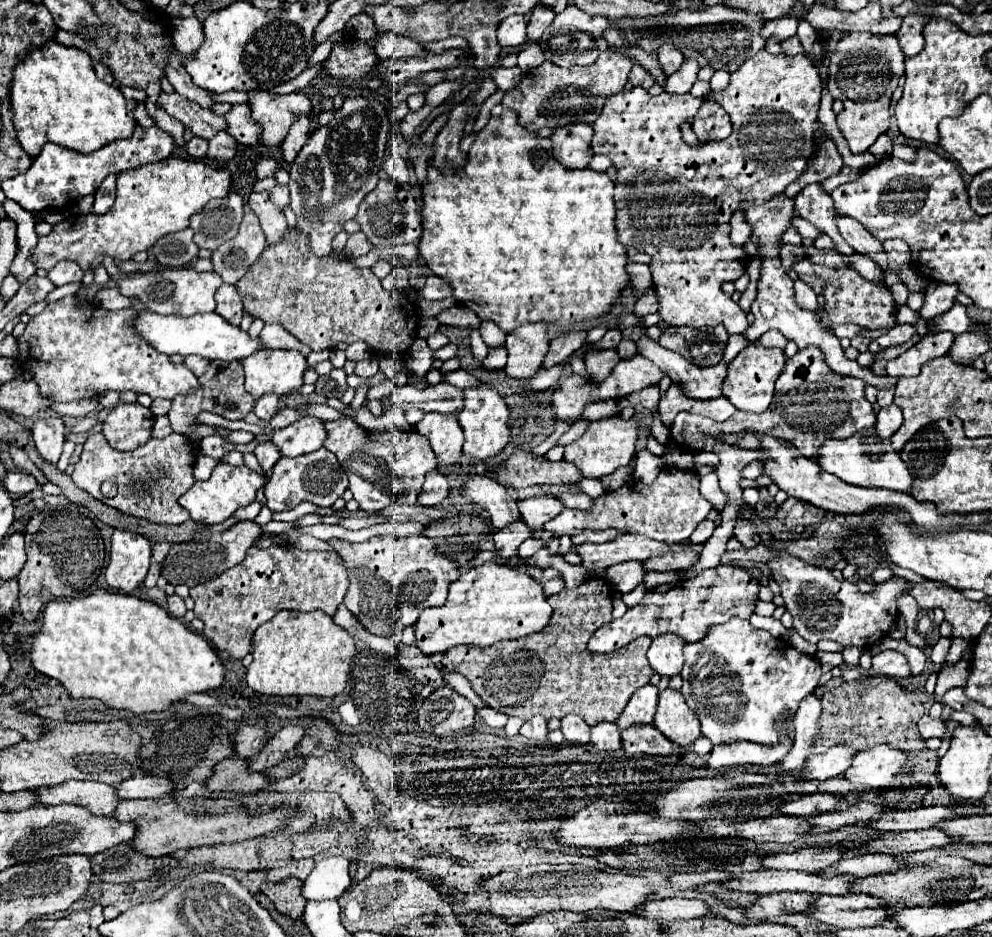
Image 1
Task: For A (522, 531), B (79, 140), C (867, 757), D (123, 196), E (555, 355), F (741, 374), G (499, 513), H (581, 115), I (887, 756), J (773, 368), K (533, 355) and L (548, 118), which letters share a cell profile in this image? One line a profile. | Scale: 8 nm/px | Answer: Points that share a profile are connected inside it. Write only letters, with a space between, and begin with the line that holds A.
A
B
C I
D
E
F J
G
H L
K

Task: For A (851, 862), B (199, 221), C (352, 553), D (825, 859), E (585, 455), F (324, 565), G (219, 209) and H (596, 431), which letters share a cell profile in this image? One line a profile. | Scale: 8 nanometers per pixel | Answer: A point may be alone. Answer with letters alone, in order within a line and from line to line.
A
B G
C
D
E H
F

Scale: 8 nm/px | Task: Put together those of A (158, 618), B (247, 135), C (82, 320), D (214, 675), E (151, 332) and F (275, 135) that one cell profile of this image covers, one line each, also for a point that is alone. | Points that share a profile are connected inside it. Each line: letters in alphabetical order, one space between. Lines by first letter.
A D
B
C
E
F

